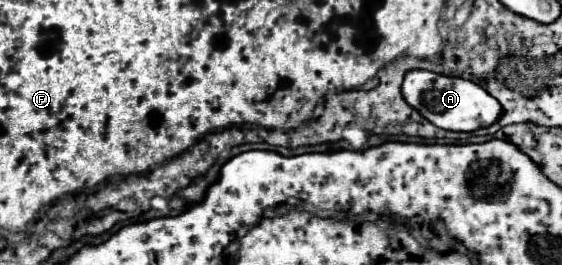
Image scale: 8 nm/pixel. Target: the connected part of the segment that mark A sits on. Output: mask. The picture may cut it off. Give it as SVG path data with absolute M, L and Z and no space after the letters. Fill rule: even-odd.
M413 69L405 73L401 93L403 99L427 121L447 131L475 131L479 127L489 127L501 115L499 101L491 97L481 85L475 85L463 77L447 77L425 69Z

